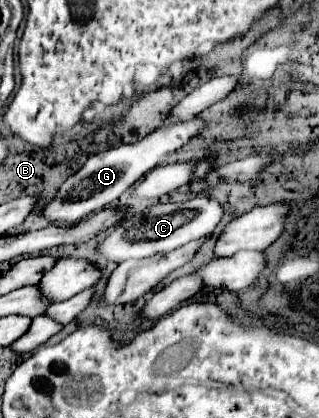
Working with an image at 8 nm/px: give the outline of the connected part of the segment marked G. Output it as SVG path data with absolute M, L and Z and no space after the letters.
M195 115L187 121L173 123L165 129L155 129L137 143L121 143L119 147L111 147L107 151L95 153L93 157L89 157L89 161L83 165L81 171L71 175L61 185L61 189L55 195L55 201L51 201L49 207L45 209L45 217L49 221L75 223L75 221L83 219L85 215L107 207L109 203L119 199L129 187L133 187L147 171L161 165L167 155L183 149L193 137L201 135L205 127L207 127L207 121L199 115Z

